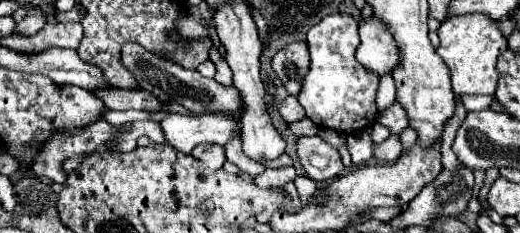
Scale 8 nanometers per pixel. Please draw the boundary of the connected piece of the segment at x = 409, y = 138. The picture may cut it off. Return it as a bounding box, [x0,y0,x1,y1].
[399,127,417,155]

